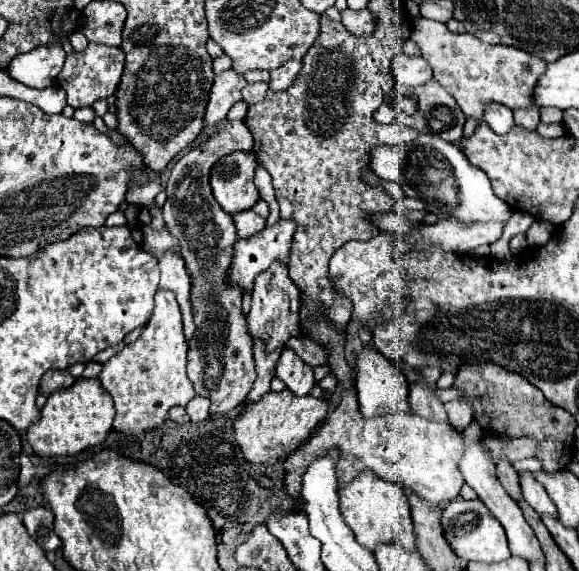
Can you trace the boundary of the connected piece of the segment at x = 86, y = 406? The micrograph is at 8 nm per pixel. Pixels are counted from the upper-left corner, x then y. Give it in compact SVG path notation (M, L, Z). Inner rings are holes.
M78 379L72 387L56 391L48 397L46 405L40 409L40 419L28 429L28 441L36 455L76 455L86 447L102 443L114 421L114 403L108 391L100 387L98 379Z

